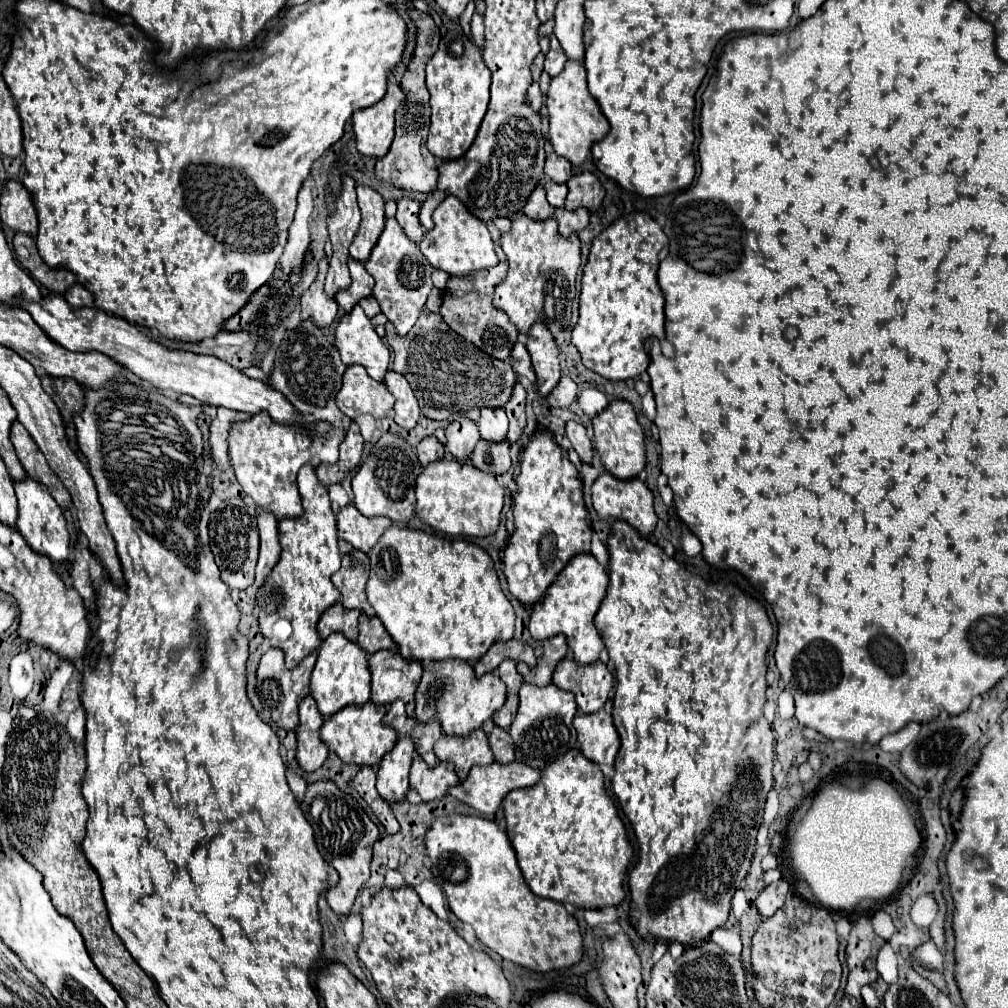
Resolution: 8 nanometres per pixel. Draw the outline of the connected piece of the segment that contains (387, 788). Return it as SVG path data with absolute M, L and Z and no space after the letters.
M400 737L392 753L384 755L384 761L380 763L378 769L376 789L380 797L386 799L390 805L406 799L406 793L410 789L408 773L414 757L416 757L416 747L410 737Z

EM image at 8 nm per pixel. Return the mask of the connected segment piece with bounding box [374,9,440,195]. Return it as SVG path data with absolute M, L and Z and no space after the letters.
M412 9L410 17L418 27L418 45L414 49L414 57L408 65L408 71L404 73L402 83L400 83L406 99L402 101L400 109L396 111L396 137L394 137L394 143L392 143L388 155L384 155L376 161L374 173L376 173L378 179L382 179L382 181L386 181L386 183L390 183L398 189L428 195L436 189L438 169L436 169L434 155L426 149L426 137L428 137L428 127L430 127L430 105L428 105L428 89L426 89L424 67L438 49L440 31L438 31L434 19L428 13Z

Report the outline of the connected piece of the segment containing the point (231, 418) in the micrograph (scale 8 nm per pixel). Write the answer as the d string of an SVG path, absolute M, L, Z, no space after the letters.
M220 407L218 415L210 421L210 457L216 463L220 471L230 469L230 459L228 459L228 433L232 425L246 421L250 415L240 413L240 411L230 411Z

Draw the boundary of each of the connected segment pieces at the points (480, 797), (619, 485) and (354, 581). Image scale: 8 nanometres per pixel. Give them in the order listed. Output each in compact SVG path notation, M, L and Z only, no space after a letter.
M514 761L514 763L508 763L508 765L492 763L492 765L486 765L486 767L472 767L468 779L464 783L456 785L456 789L450 789L448 793L458 797L460 801L472 805L480 813L490 815L490 813L496 813L502 807L502 801L510 791L522 789L522 787L532 787L532 785L536 785L536 781L540 781L540 777L542 777L540 769L534 769L534 767L530 767L522 761Z
M606 469L604 473L594 481L592 485L592 503L594 503L594 509L598 511L598 515L602 519L608 519L608 517L614 517L614 519L624 519L628 521L632 527L636 527L640 533L646 533L650 535L656 527L656 513L654 513L654 495L652 491L648 489L648 485L634 477L634 479L618 479L618 477L612 477Z
M350 551L342 555L342 567L332 575L332 583L342 593L342 605L346 609L360 609L368 617L374 617L374 609L366 599L366 583L370 575L370 559L364 551Z

